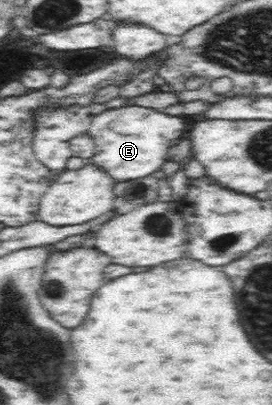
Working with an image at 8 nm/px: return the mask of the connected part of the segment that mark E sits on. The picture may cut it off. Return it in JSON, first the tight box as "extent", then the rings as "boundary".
{"extent":[87,105,186,182],"boundary":[[[138,105],[108,109],[96,116],[87,133],[96,146],[90,165],[105,172],[113,182],[146,178],[161,171],[172,142],[181,138],[186,122],[179,117]]]}

